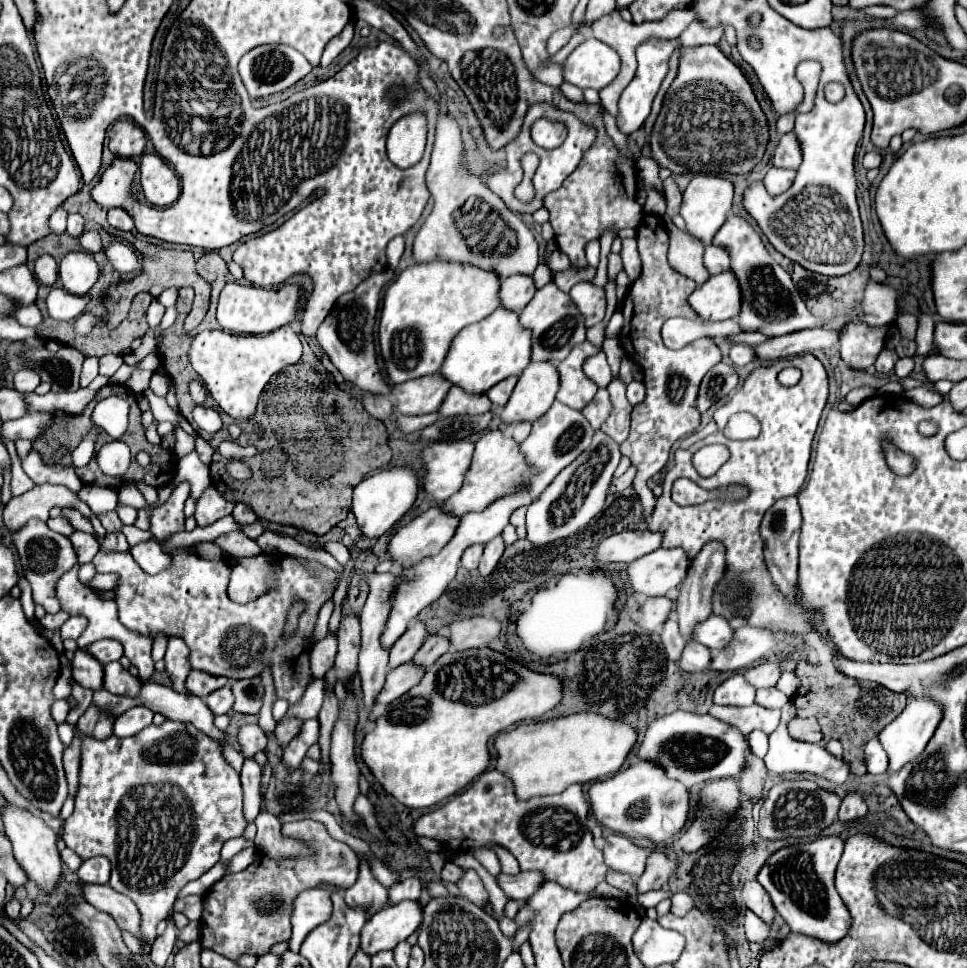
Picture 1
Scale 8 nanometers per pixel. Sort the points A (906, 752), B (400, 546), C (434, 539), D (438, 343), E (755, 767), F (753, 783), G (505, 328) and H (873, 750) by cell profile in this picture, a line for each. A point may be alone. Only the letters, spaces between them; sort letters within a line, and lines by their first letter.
A
B C
D
E F
G
H

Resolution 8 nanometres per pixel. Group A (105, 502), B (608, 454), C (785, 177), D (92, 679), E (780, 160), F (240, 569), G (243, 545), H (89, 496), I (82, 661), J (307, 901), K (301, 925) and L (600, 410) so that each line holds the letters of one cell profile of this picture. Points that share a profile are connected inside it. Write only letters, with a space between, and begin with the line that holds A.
A H
B
C
D I
E
F
G
J K
L

